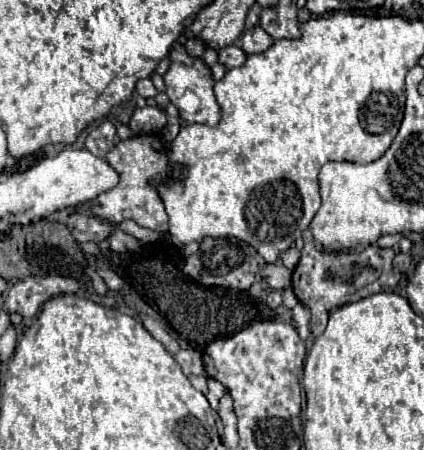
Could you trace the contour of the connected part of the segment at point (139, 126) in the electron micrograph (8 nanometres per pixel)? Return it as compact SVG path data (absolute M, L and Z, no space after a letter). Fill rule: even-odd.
M142 107L136 109L130 119L130 129L138 133L158 133L166 125L166 113L160 107Z

